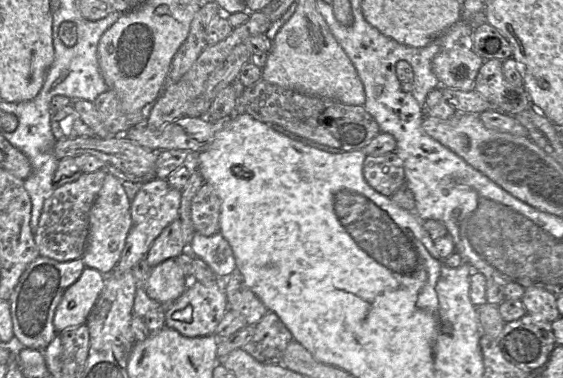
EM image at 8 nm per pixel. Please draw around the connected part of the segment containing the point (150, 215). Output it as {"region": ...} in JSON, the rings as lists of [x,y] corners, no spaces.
{"region":[[[155,178],[142,184],[130,202],[131,228],[126,238],[121,258],[111,273],[132,271],[133,267],[146,257],[152,243],[163,229],[178,219],[181,191],[172,188],[166,179]]]}

